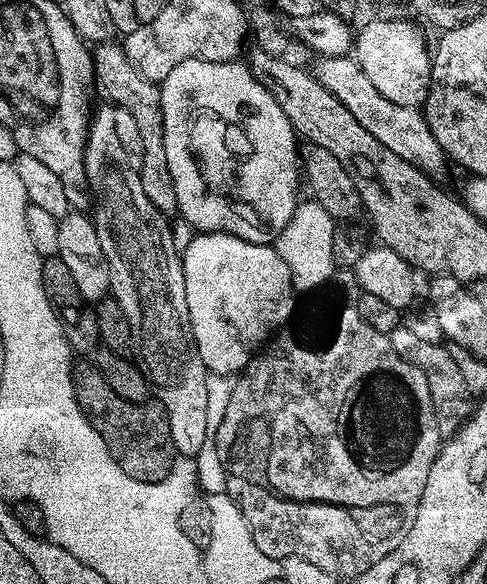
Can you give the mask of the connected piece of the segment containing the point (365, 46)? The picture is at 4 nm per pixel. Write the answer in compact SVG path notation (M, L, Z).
M401 19L369 20L354 36L353 58L381 97L406 107L419 107L426 99L431 80L431 57L428 46L423 45L411 24Z

